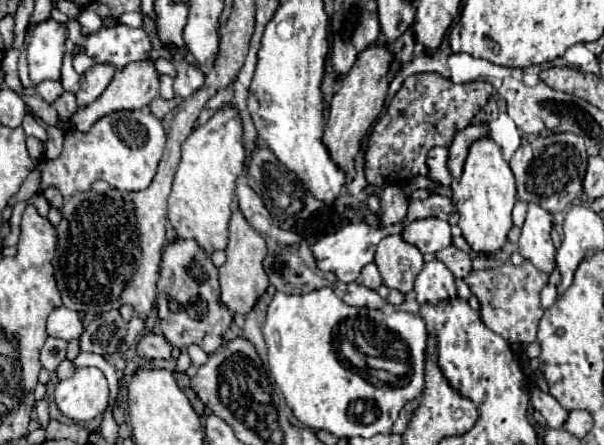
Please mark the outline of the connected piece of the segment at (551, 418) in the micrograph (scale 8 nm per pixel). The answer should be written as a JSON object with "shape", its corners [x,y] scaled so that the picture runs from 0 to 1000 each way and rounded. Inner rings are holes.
{"shape":[[[877,865],[877,906],[901,933],[907,964],[930,964],[944,924],[934,919],[914,888],[897,883],[891,870]]]}

